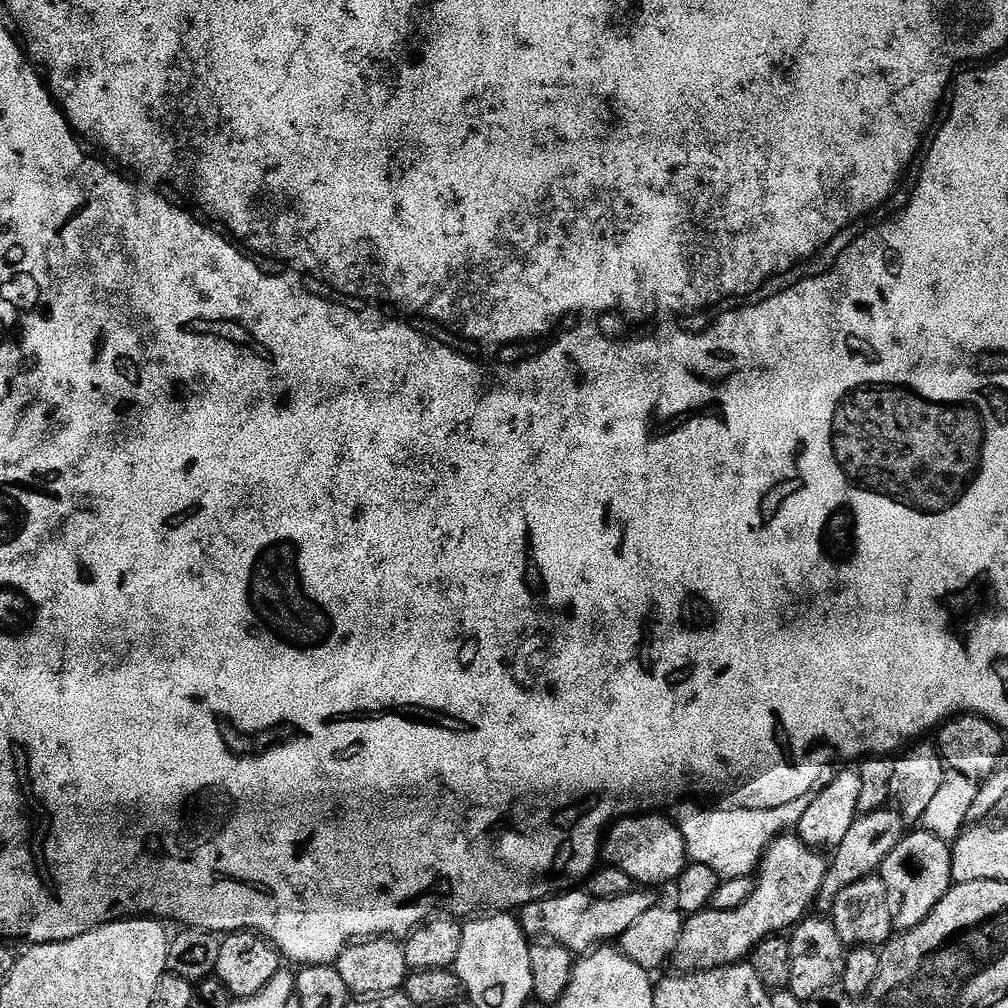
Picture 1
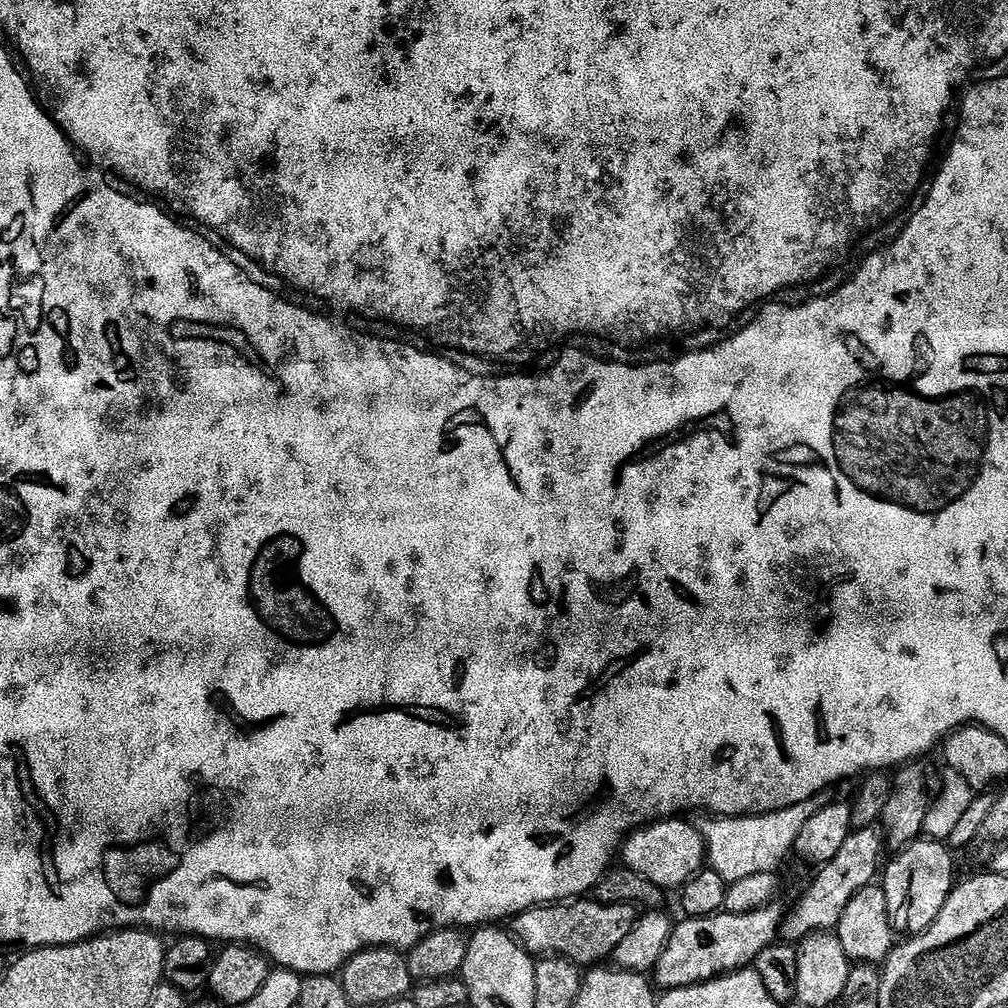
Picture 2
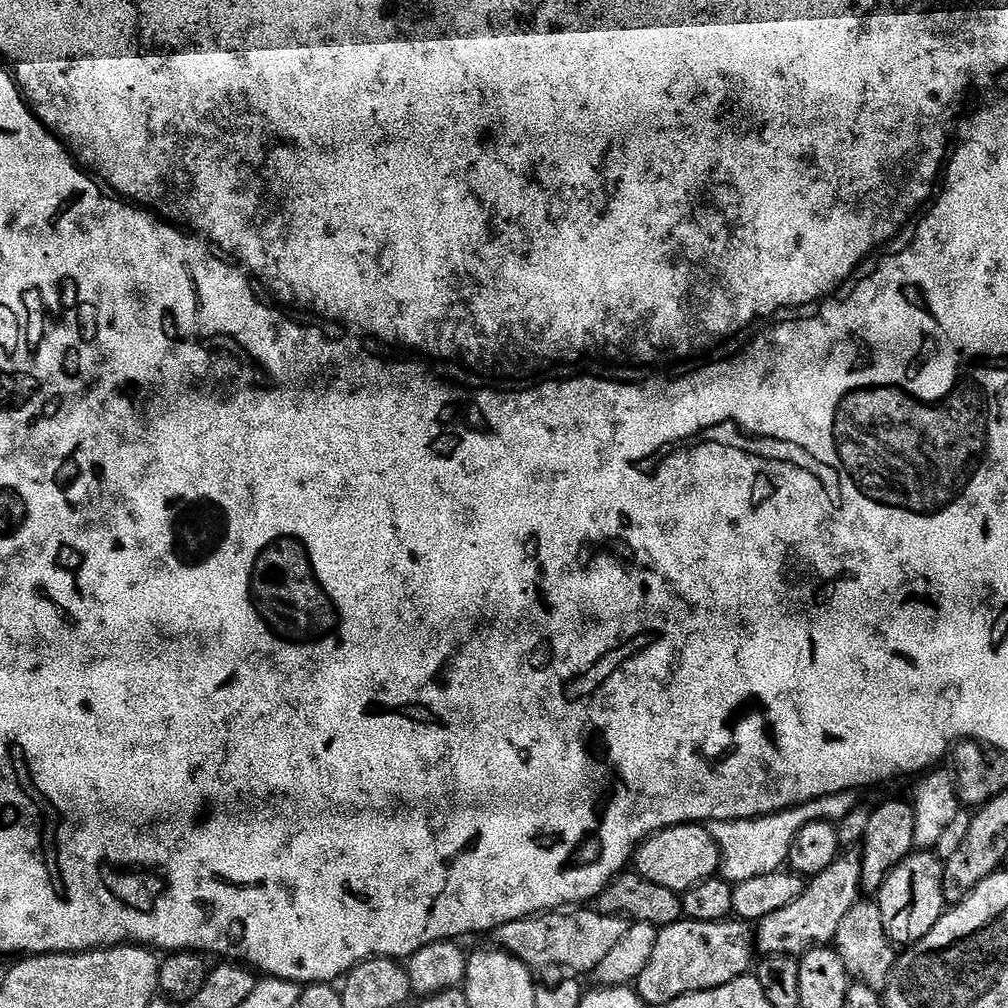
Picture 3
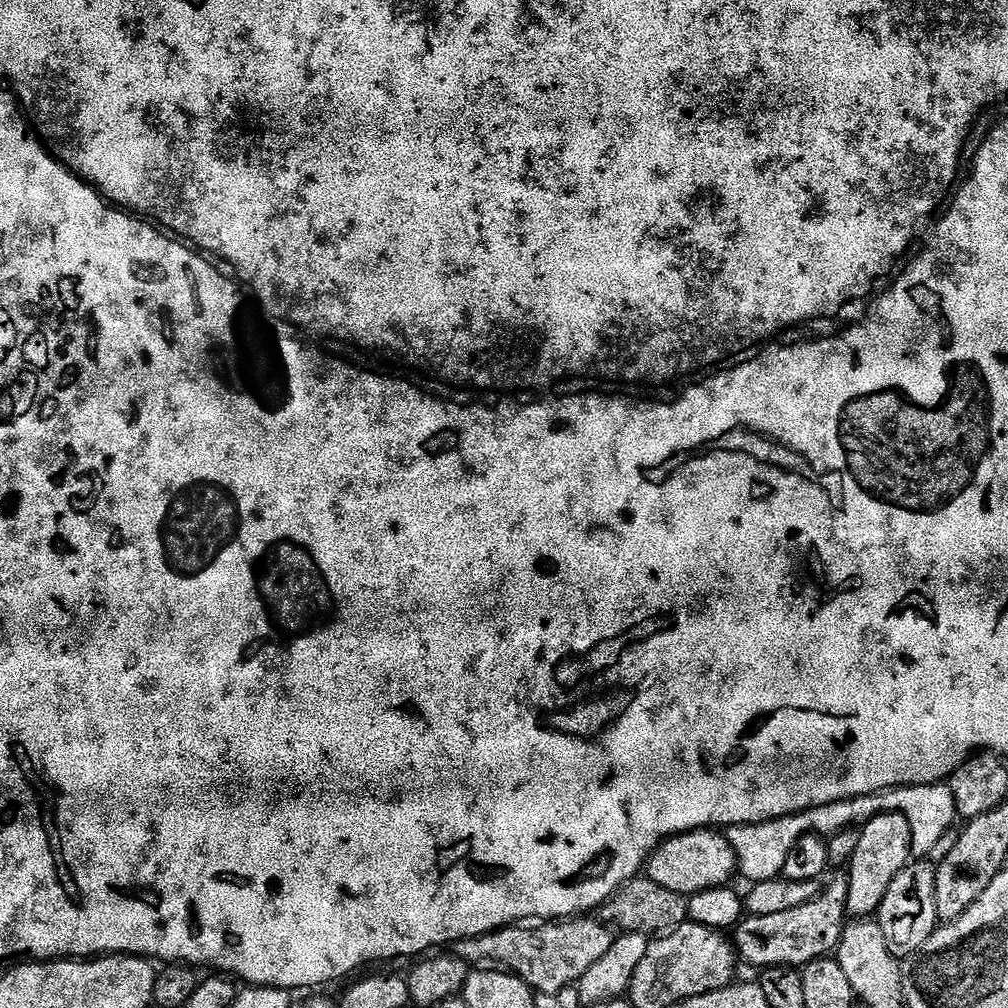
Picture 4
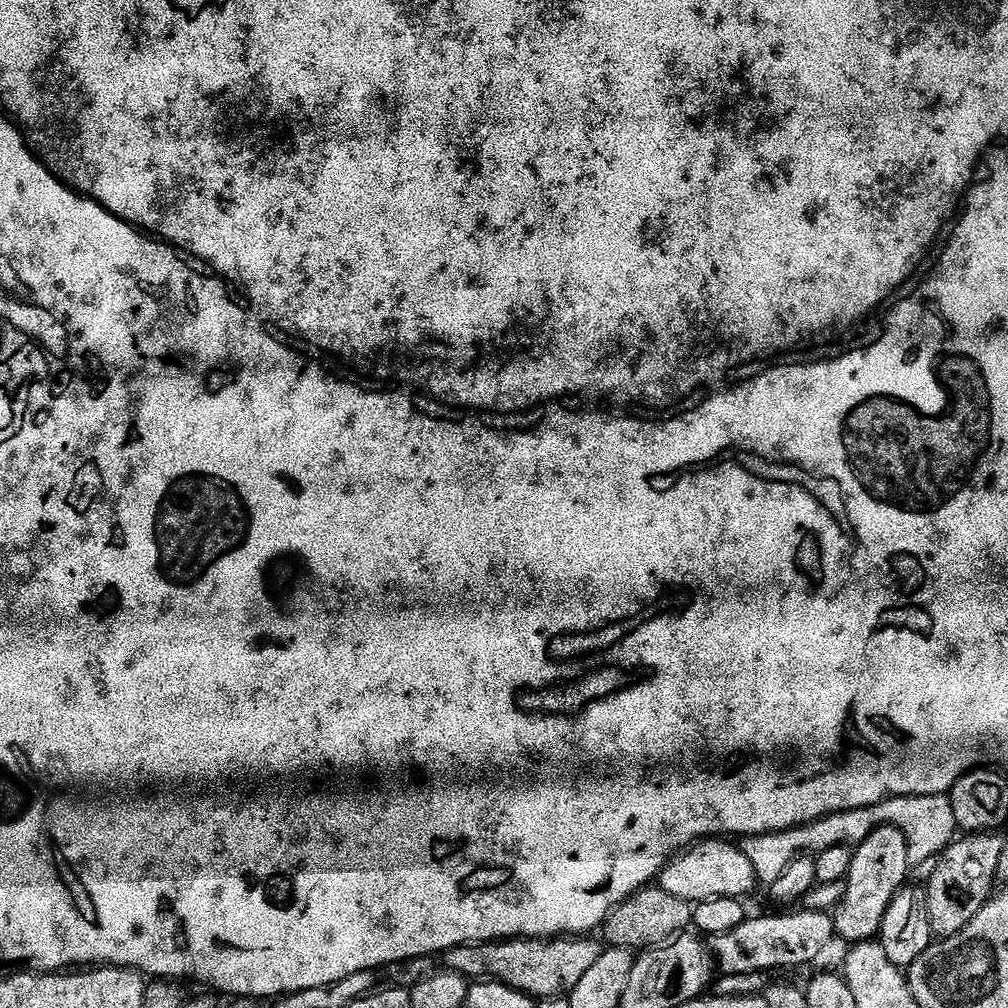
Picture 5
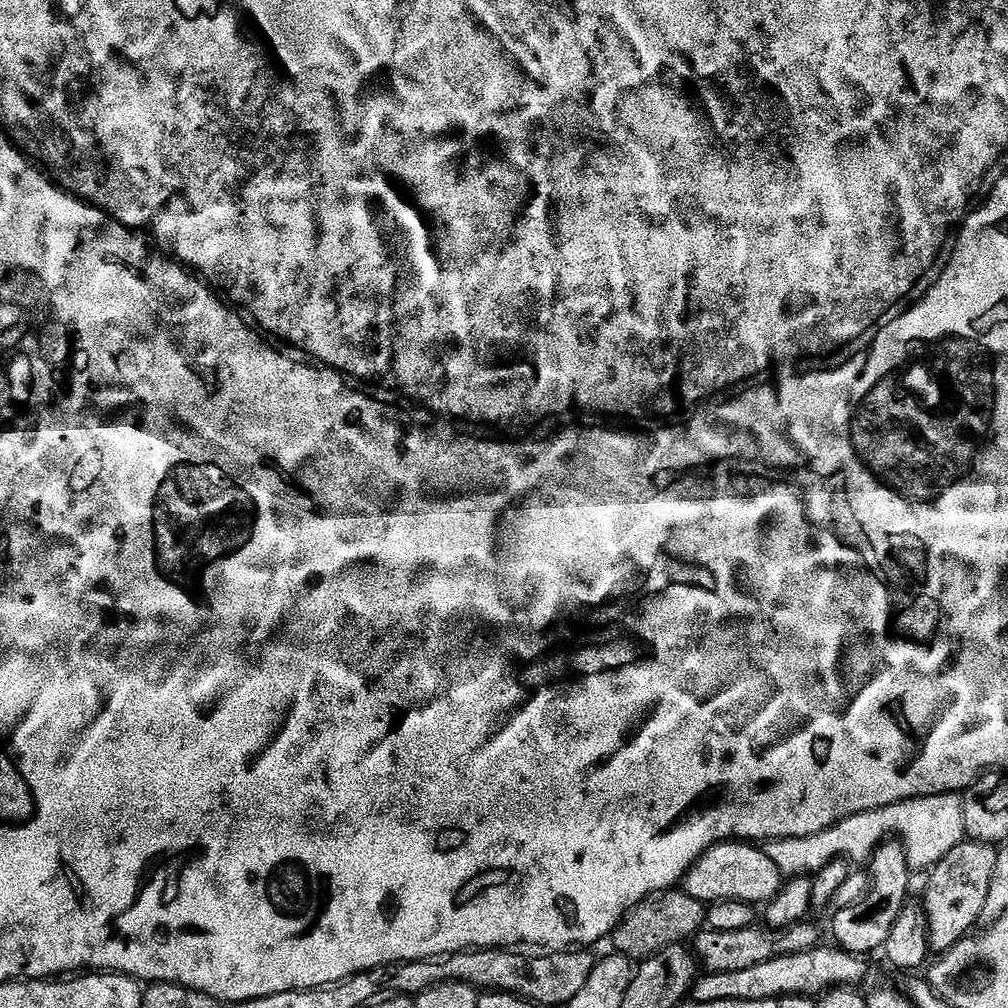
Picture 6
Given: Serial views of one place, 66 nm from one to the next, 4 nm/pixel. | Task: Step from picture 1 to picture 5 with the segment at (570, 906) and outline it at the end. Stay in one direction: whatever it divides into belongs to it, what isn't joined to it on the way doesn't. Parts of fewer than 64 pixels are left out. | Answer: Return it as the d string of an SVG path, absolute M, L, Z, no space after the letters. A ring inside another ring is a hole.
M591 935L565 936L563 938L513 938L482 944L459 944L443 953L443 967L469 978L487 978L505 984L535 998L552 1000L572 991L590 966L598 962L605 945Z

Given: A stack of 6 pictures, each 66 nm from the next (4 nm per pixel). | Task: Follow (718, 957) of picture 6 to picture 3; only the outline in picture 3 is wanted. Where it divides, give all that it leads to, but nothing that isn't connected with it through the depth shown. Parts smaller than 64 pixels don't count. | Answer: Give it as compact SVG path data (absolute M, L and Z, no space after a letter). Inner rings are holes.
M848 850L836 857L822 874L811 877L804 892L790 906L766 914L754 928L754 948L757 953L770 956L805 956L810 950L831 945L838 934L838 926L846 913L861 897L862 862L860 852Z

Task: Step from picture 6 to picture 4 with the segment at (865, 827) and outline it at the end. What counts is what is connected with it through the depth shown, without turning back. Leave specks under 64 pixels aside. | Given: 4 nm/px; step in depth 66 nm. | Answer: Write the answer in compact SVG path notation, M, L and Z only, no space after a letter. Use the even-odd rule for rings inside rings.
M947 783L923 784L909 788L890 788L886 792L875 792L859 796L853 800L830 802L826 806L811 808L793 816L783 816L761 824L734 824L727 829L726 835L730 846L736 855L736 870L742 877L748 879L749 885L767 880L777 879L786 866L786 858L794 842L803 836L823 836L825 838L838 834L847 828L863 826L878 814L897 812L910 822L912 835L912 855L916 858L926 858L930 850L942 838L942 834L953 831L957 823L956 803L951 787Z

